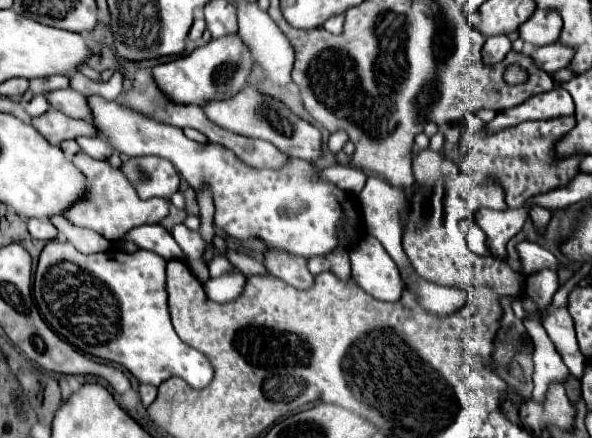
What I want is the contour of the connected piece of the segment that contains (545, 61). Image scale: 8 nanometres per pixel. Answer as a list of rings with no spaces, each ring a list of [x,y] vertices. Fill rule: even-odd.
[[[561,44],[541,46],[531,54],[537,68],[545,70],[547,74],[561,70],[567,66],[567,60],[571,60],[571,48],[563,48]]]

